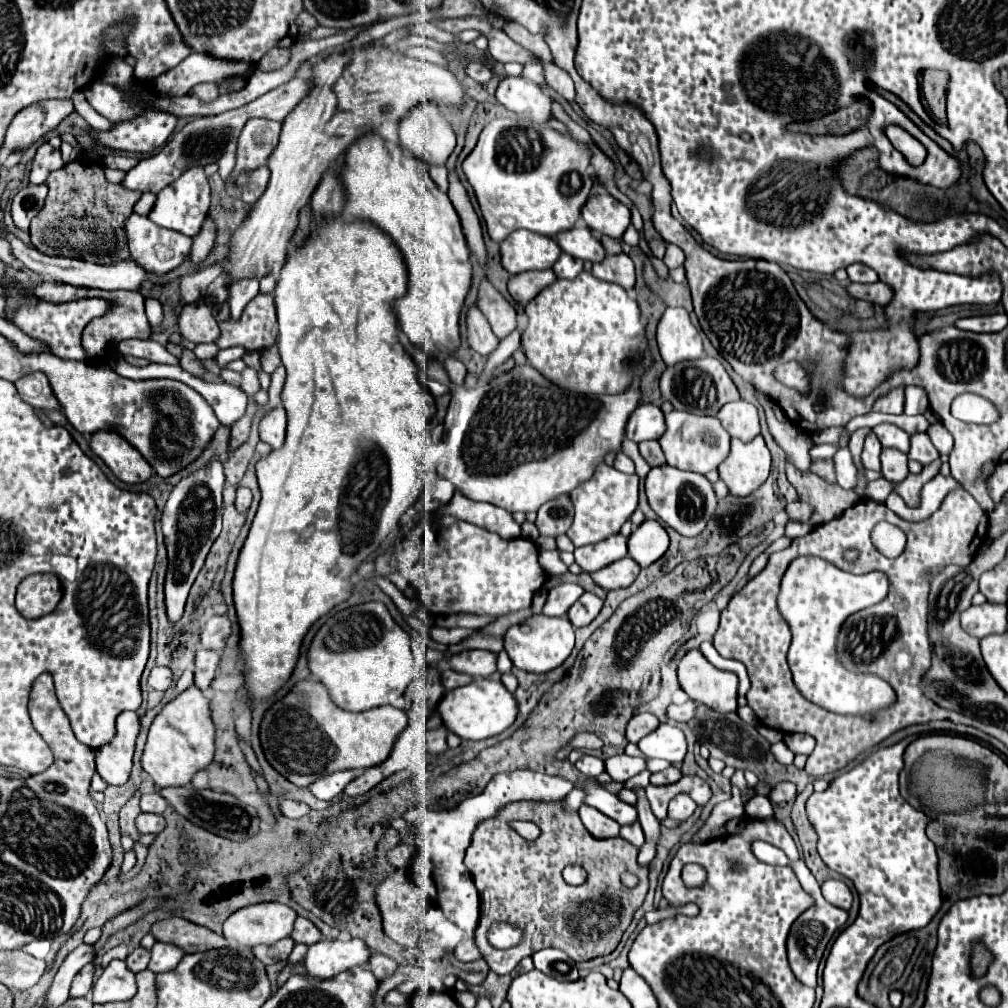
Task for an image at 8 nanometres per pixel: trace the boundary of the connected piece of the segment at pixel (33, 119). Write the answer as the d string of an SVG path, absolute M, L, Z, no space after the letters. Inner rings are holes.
M45 100L21 110L9 130L7 140L3 144L3 152L27 150L33 142L45 136L49 130L57 128L63 118L67 118L75 110L71 100Z

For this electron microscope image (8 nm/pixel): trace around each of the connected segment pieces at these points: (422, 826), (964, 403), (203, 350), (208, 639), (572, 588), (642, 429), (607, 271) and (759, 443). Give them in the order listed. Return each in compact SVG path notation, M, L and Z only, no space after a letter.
M515 770L515 772L497 774L481 794L467 798L465 802L461 802L455 808L429 810L423 804L419 804L419 806L415 806L415 808L411 808L403 814L403 820L407 824L415 826L415 836L417 836L419 846L421 846L419 854L429 854L427 868L423 870L423 874L427 874L427 870L431 872L433 898L439 898L441 894L449 892L449 920L465 932L465 942L455 950L455 958L459 962L475 962L475 960L481 958L481 952L479 952L479 948L475 944L475 936L473 936L477 922L479 922L479 894L477 894L477 888L471 880L469 870L463 864L465 850L471 844L471 836L473 836L477 824L485 818L493 818L493 814L499 808L507 806L509 802L517 802L517 800L561 800L573 788L575 788L575 784L567 778L561 778L561 776L549 776L549 774L541 774L541 772L533 772L533 770Z
M963 394L957 396L951 414L965 422L979 422L979 424L993 424L999 418L999 410L985 398L977 394Z
M199 344L199 346L195 348L195 356L197 356L199 360L211 360L211 358L217 356L217 350L219 350L217 344Z
M211 616L201 634L201 644L205 648L221 652L229 636L231 636L231 620L227 616Z
M573 582L557 584L549 590L547 602L543 606L545 616L563 616L573 606L573 602L583 594L581 586L575 586Z
M655 404L637 406L637 410L633 410L625 426L625 438L633 442L659 440L663 432L665 432L665 418L661 408Z
M615 254L615 256L605 256L603 262L593 264L593 272L595 278L605 280L605 282L613 282L619 284L625 290L631 290L635 284L635 268L633 262L627 254Z
M755 436L751 442L731 440L731 452L717 468L719 478L727 484L729 494L749 496L769 476L771 454L763 436Z

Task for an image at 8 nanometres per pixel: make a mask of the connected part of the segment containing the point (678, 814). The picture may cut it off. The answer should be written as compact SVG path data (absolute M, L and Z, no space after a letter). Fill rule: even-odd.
M677 794L669 804L669 818L685 822L693 814L695 808L697 808L697 804L687 794Z

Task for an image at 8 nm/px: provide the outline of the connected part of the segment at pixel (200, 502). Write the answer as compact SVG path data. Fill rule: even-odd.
M213 460L197 474L181 480L161 514L161 530L165 536L165 546L169 554L169 570L165 580L165 604L167 604L167 616L171 622L177 622L183 616L185 600L191 590L191 584L195 582L211 544L221 532L221 514L223 514L223 484L225 474L221 462Z

